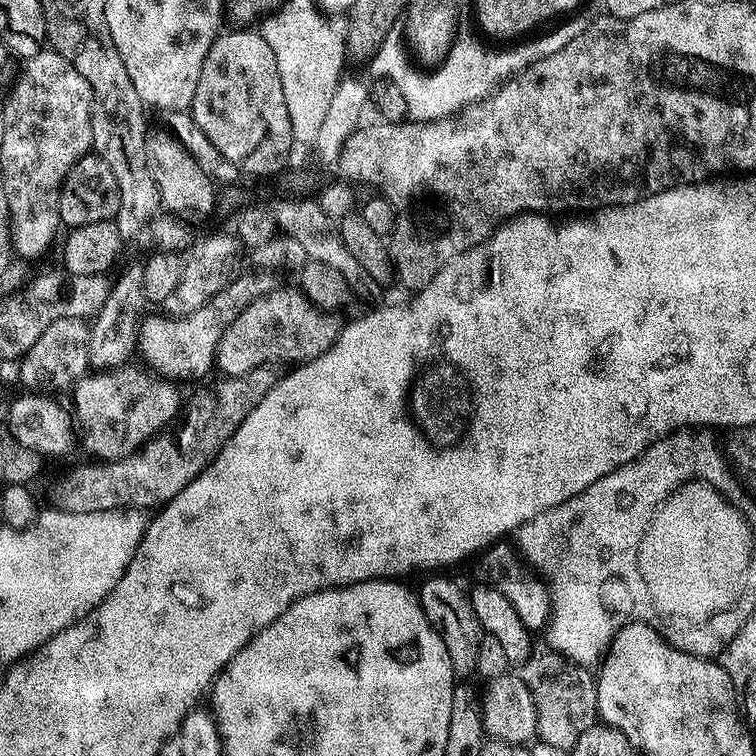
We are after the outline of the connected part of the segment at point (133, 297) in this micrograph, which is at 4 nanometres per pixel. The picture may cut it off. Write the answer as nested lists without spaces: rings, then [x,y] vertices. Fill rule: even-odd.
[[[143,263],[132,264],[120,277],[112,280],[112,289],[102,306],[102,310],[96,313],[88,330],[88,351],[86,360],[96,370],[115,370],[123,368],[134,356],[136,347],[136,334],[138,321],[146,308],[146,301],[142,294],[142,270]]]

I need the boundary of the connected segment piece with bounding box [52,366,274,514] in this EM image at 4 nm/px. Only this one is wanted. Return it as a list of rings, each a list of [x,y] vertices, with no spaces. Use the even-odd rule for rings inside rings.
[[[265,366],[262,368],[255,368],[254,370],[250,370],[249,372],[247,372],[246,374],[242,374],[241,376],[224,376],[223,378],[219,378],[220,380],[214,381],[213,384],[205,383],[203,386],[200,386],[205,386],[205,388],[198,389],[197,392],[189,398],[189,400],[187,397],[186,403],[183,405],[182,408],[182,420],[184,416],[184,425],[181,426],[180,433],[178,433],[176,436],[176,452],[180,456],[172,456],[168,460],[168,468],[170,471],[172,471],[172,476],[160,476],[160,467],[163,466],[164,460],[162,457],[160,457],[160,452],[158,449],[152,448],[153,446],[145,446],[141,448],[139,452],[131,456],[125,456],[122,460],[92,462],[96,464],[80,464],[77,466],[77,468],[70,469],[69,472],[66,473],[65,476],[62,477],[61,480],[58,481],[57,484],[54,485],[52,488],[52,500],[54,503],[56,503],[53,505],[55,505],[55,507],[59,509],[59,511],[69,512],[70,514],[90,514],[91,512],[97,512],[98,510],[110,510],[111,508],[121,509],[127,508],[129,506],[133,506],[142,510],[149,510],[148,508],[153,507],[152,509],[155,509],[157,506],[163,506],[167,504],[168,501],[175,498],[175,496],[178,495],[178,493],[180,493],[180,491],[183,490],[183,488],[185,488],[185,486],[189,482],[191,482],[193,478],[197,476],[197,474],[199,474],[202,470],[206,470],[206,466],[210,466],[210,462],[214,462],[214,458],[216,457],[216,455],[222,449],[224,449],[228,439],[231,438],[233,434],[235,434],[241,422],[248,417],[253,406],[256,405],[258,402],[262,402],[264,396],[267,395],[269,391],[271,391],[274,385],[274,377],[272,378],[272,372],[273,369],[271,367]]]

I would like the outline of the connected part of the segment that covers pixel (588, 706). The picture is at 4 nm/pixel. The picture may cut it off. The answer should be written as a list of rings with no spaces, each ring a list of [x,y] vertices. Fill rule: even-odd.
[[[551,650],[537,651],[522,670],[522,679],[528,685],[536,711],[536,736],[539,743],[556,746],[571,753],[572,747],[597,723],[598,698],[596,676],[587,668],[573,664],[565,656]]]

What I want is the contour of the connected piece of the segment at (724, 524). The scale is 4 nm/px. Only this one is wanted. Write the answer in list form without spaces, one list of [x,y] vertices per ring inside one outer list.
[[[693,482],[682,485],[656,509],[636,554],[651,607],[656,607],[664,616],[680,620],[676,622],[701,622],[726,611],[745,587],[749,556],[754,550],[751,539],[747,521],[735,504],[725,500],[708,484]]]

